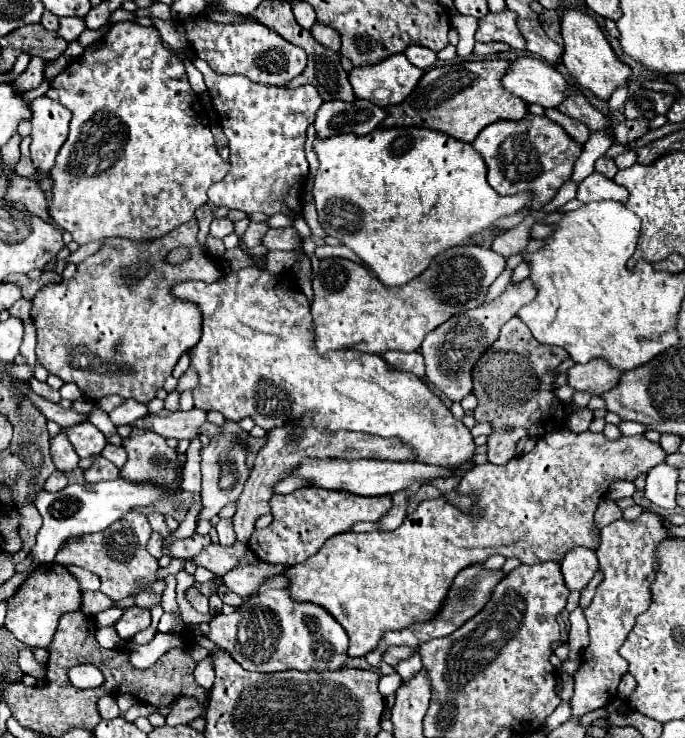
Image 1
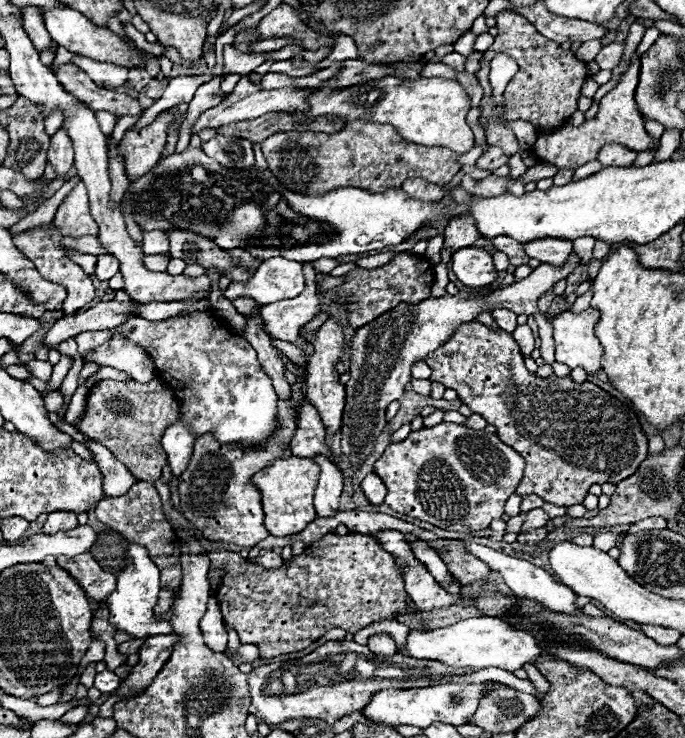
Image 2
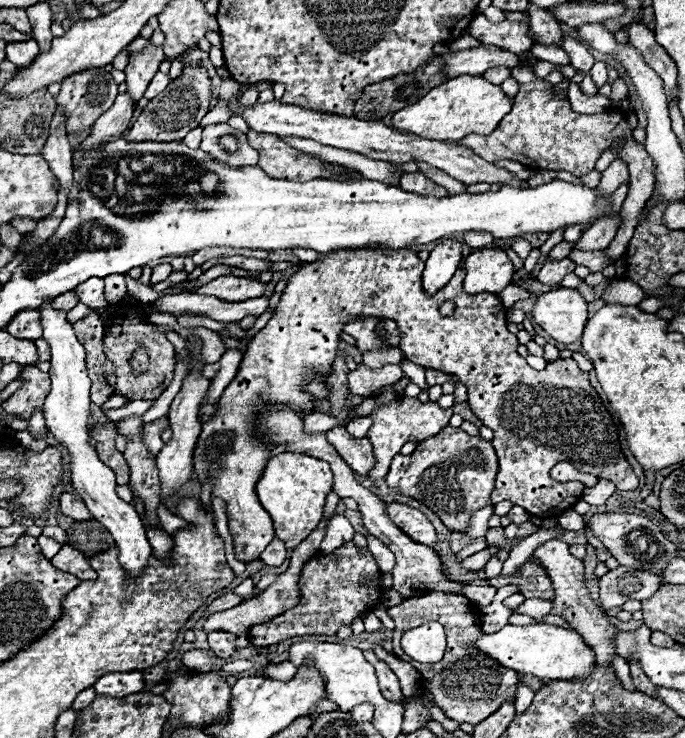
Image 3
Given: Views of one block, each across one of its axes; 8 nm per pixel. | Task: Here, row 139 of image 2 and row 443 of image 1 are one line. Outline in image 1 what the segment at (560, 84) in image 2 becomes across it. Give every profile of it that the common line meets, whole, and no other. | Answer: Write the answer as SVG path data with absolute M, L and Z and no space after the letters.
M510 318L502 326L498 340L480 356L480 360L476 362L476 366L472 370L472 382L474 382L472 394L478 398L478 406L474 408L474 418L476 418L476 422L488 422L492 426L492 434L488 436L488 460L492 464L506 464L514 456L516 442L520 438L524 438L524 436L542 438L566 424L564 404L554 394L556 370L566 358L570 358L570 356L564 348L540 344L520 318Z

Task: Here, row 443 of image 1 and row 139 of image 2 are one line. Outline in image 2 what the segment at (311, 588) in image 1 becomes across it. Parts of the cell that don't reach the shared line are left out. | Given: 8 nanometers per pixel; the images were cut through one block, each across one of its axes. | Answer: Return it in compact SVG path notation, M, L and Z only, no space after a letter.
M638 52L632 54L630 64L626 68L626 72L618 78L616 86L602 98L600 102L600 112L594 120L586 120L582 126L572 126L566 124L560 130L552 130L552 132L538 132L536 144L532 146L532 152L548 164L554 164L558 170L570 168L576 170L578 166L596 160L600 148L608 142L618 142L630 150L642 152L646 148L658 148L658 142L654 142L646 130L644 130L644 120L640 116L640 112L636 110L636 102L634 102L634 90L638 84Z

